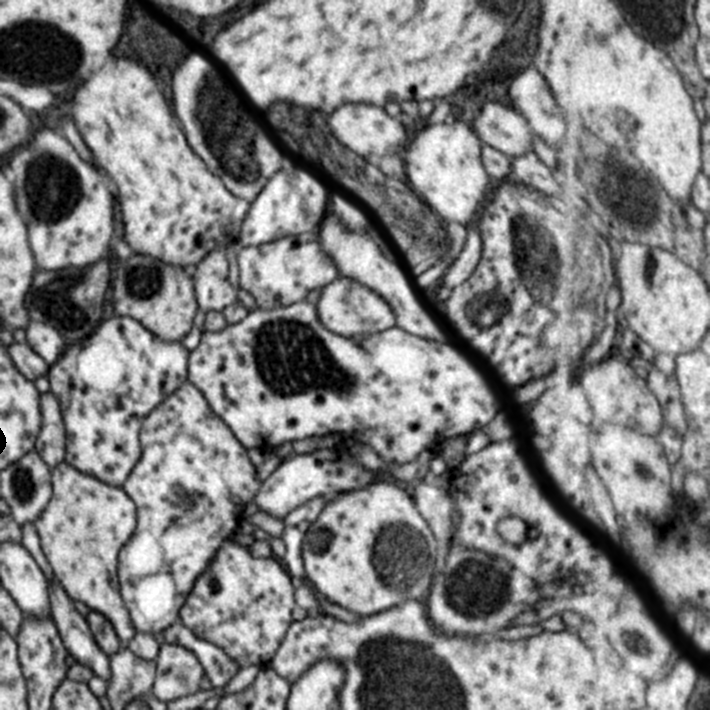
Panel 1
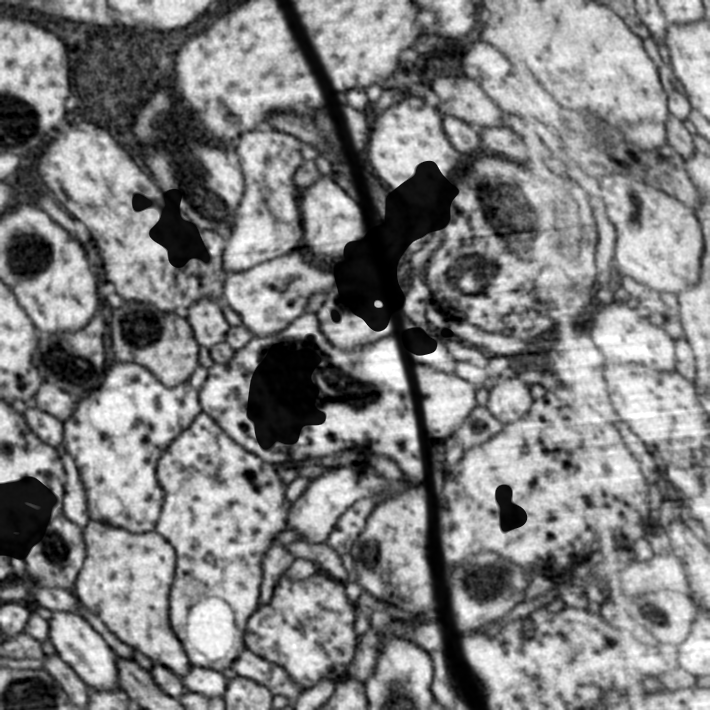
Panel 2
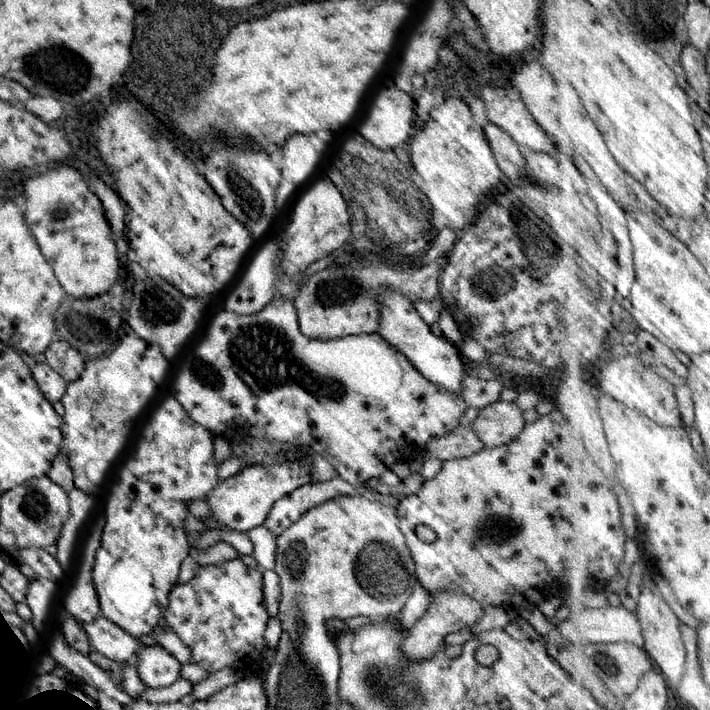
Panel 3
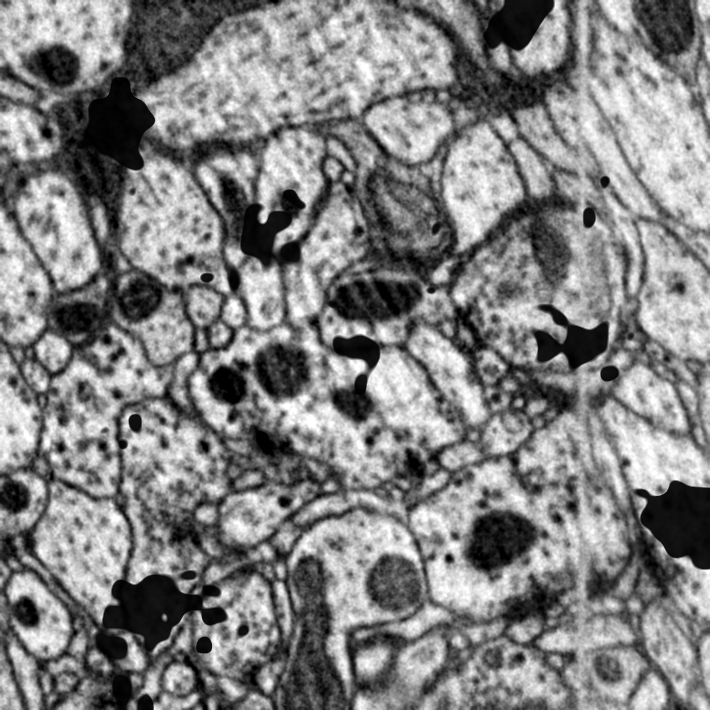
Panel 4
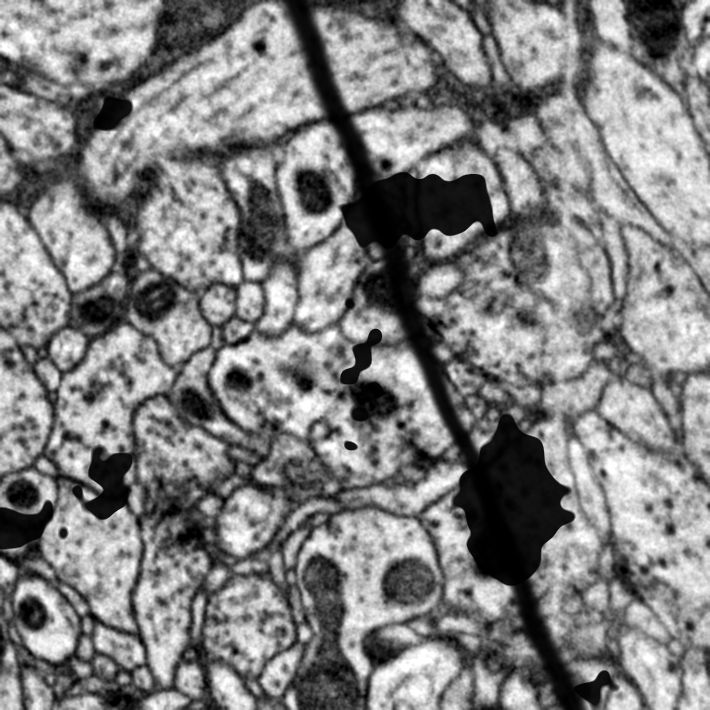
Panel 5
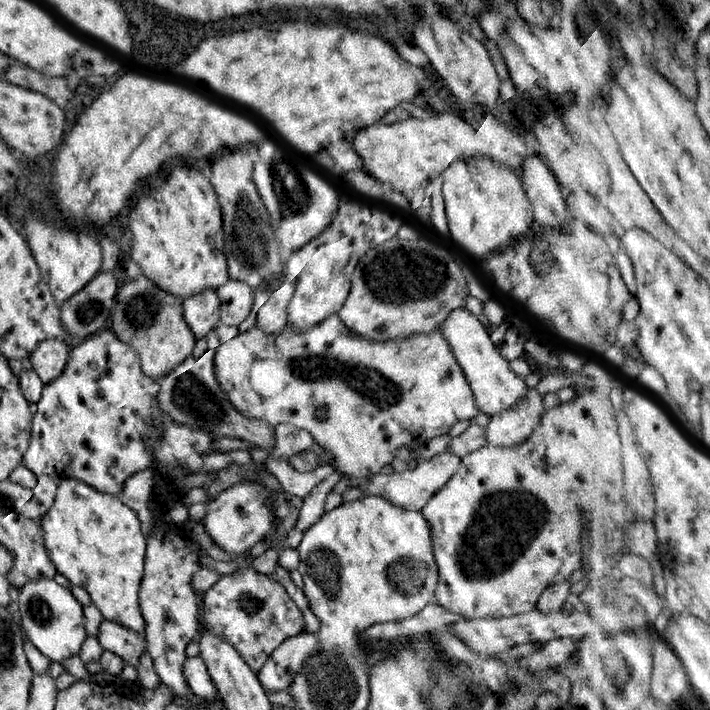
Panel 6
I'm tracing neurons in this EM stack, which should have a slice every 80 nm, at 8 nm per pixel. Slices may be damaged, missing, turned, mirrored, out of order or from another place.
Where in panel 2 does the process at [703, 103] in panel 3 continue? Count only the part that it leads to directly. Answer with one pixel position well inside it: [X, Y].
[649, 7]

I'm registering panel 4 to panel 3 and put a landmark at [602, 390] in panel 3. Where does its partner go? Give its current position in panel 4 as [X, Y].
[609, 394]

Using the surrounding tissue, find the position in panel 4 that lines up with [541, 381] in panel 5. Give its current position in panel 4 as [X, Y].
[564, 372]

